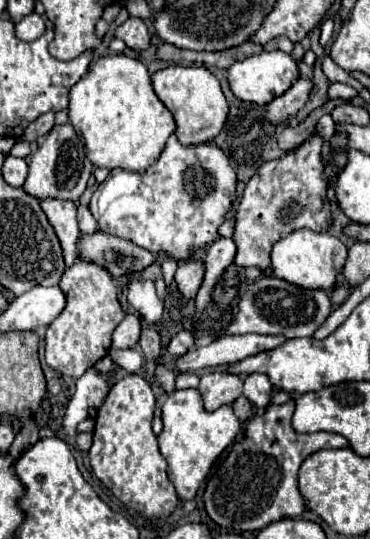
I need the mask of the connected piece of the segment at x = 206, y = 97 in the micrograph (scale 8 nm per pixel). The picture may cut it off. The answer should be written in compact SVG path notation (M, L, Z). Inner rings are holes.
M163 68L153 76L153 90L175 118L175 136L183 146L197 146L211 142L227 122L227 100L221 92L219 80L207 68Z

